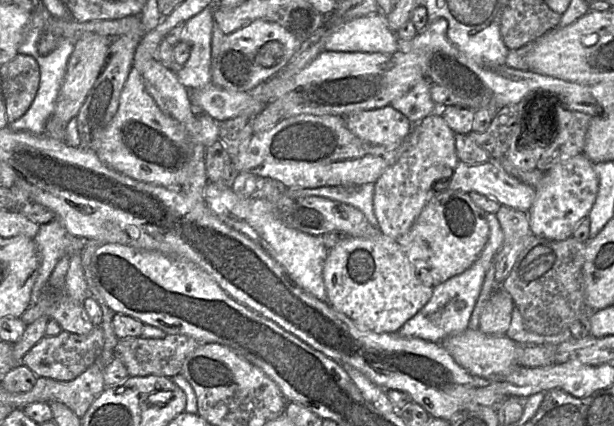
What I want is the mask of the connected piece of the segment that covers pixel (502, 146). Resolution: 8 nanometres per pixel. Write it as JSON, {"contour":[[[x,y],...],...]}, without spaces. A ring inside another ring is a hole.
{"contour":[[[536,91],[525,96],[519,103],[500,109],[492,117],[485,132],[470,131],[467,135],[484,149],[492,160],[504,158],[509,147],[520,138],[529,137],[536,142],[543,143],[547,142],[550,137],[549,143],[536,163],[536,168],[545,172],[557,163],[583,153],[591,119],[592,116],[588,114],[567,109],[551,93]]]}

